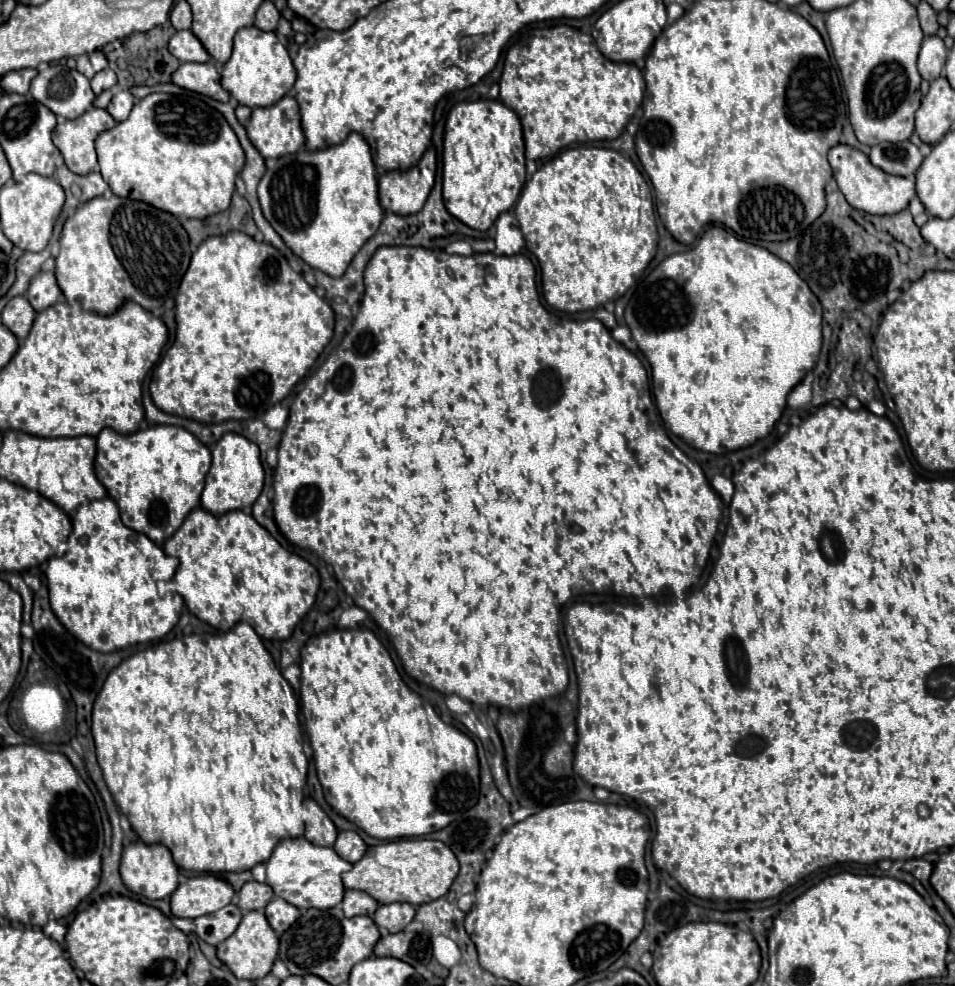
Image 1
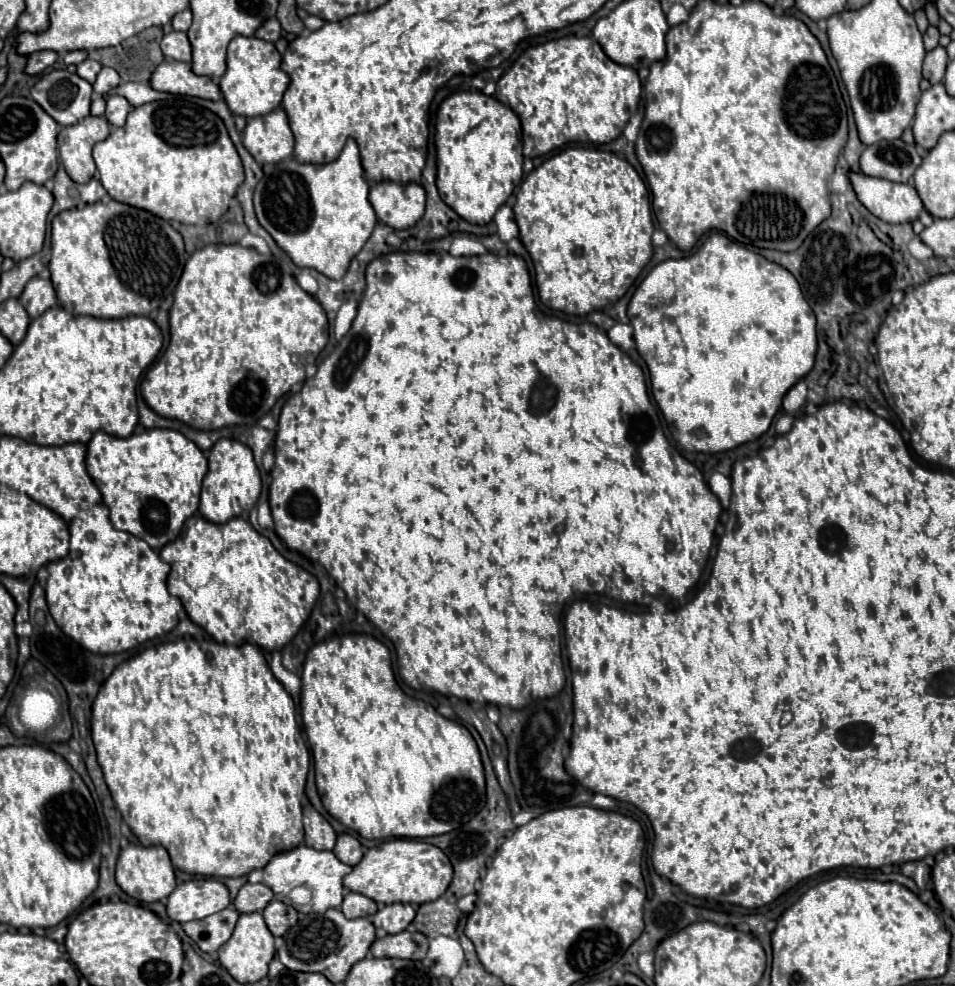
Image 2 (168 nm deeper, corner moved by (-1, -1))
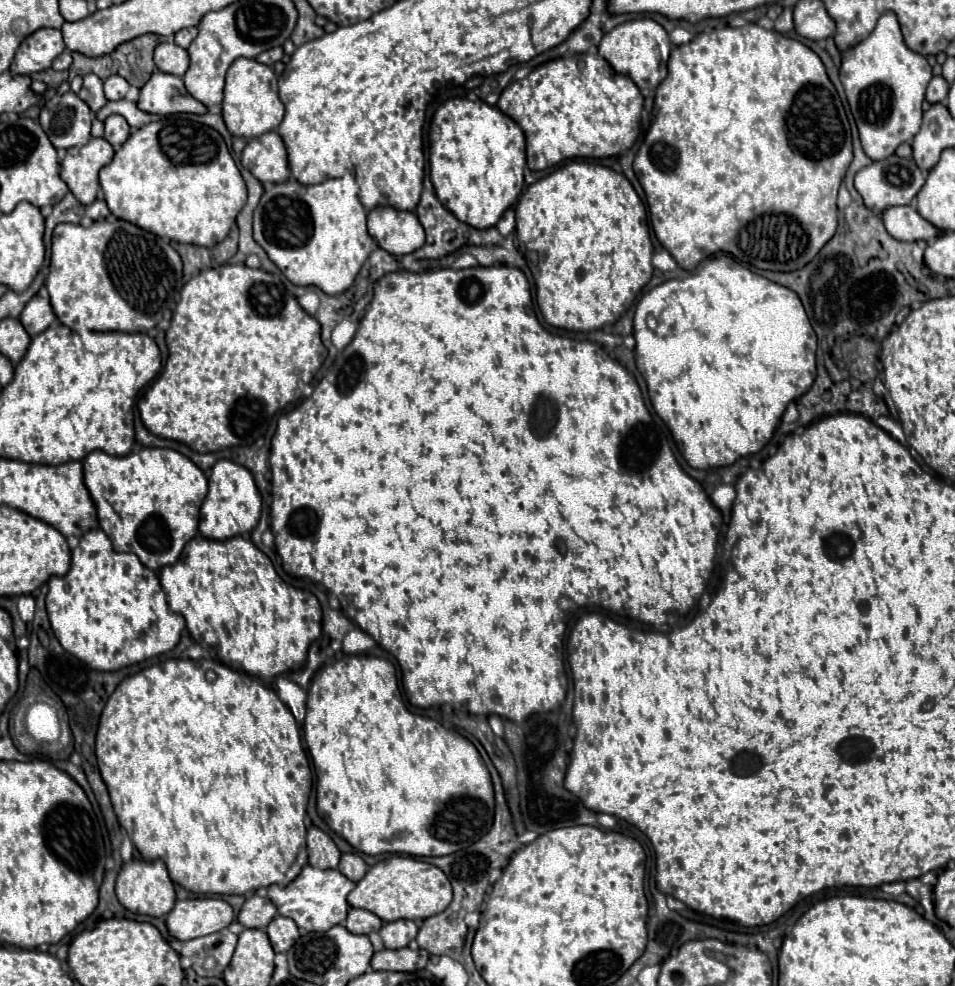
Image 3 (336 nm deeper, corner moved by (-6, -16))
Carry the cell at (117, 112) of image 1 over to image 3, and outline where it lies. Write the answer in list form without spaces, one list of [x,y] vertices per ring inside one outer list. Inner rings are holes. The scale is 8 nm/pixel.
[[[109,116],[105,120],[105,136],[109,144],[123,144],[129,138],[129,124],[123,116]]]

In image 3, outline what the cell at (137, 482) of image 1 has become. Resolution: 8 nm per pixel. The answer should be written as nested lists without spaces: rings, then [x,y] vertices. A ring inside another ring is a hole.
[[[141,448],[141,452],[131,452],[127,456],[109,456],[101,450],[95,450],[83,460],[83,476],[97,508],[99,528],[109,536],[113,548],[117,552],[135,552],[149,570],[175,564],[185,544],[197,536],[199,508],[207,496],[207,478],[183,454],[171,448]]]

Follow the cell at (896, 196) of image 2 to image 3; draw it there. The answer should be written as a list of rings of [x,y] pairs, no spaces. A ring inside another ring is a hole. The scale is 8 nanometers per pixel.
[[[895,206],[887,208],[883,214],[883,222],[887,232],[897,240],[917,242],[917,240],[935,240],[939,236],[939,230],[919,216],[919,212],[913,206]]]

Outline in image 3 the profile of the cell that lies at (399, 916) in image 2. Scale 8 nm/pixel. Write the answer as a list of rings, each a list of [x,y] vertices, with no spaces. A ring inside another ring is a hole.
[[[413,920],[387,922],[379,930],[385,948],[405,948],[417,936],[417,924]]]

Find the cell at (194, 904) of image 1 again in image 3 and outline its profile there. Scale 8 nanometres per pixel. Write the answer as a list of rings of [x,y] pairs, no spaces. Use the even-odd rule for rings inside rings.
[[[189,898],[173,906],[167,916],[167,930],[177,940],[193,940],[227,928],[233,922],[233,908],[221,898]]]

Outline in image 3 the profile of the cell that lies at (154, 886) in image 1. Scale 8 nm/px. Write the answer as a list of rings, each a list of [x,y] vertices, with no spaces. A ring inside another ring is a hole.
[[[161,860],[155,862],[129,862],[121,868],[119,876],[117,876],[117,884],[115,884],[115,892],[119,902],[135,914],[147,914],[147,916],[165,916],[167,912],[171,912],[171,908],[175,906],[175,888],[173,882],[167,874],[167,868]]]

